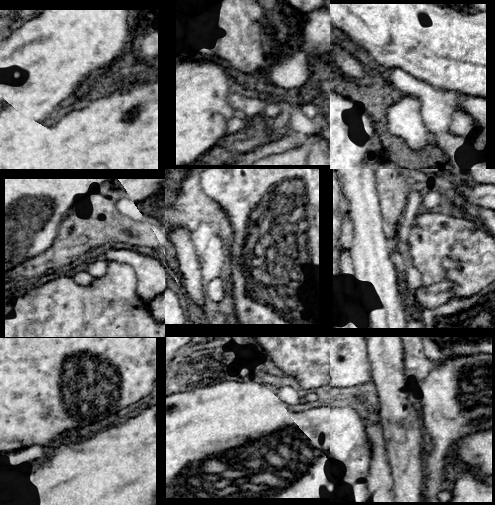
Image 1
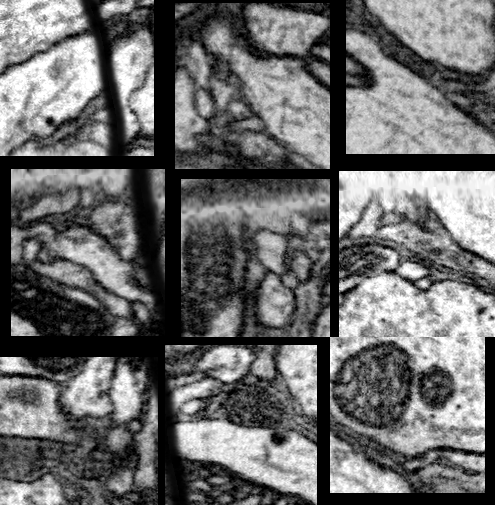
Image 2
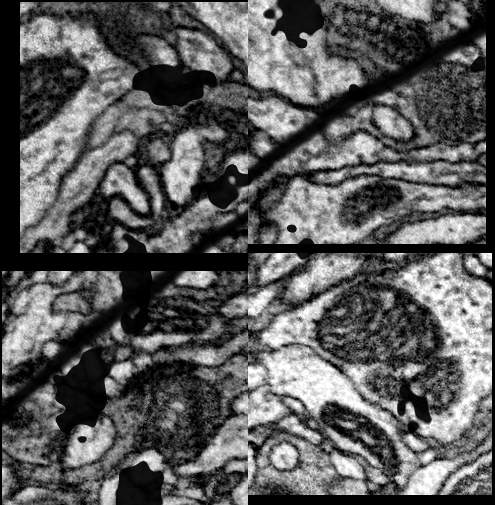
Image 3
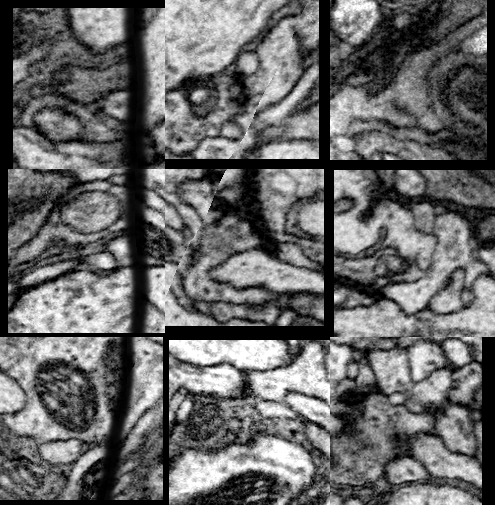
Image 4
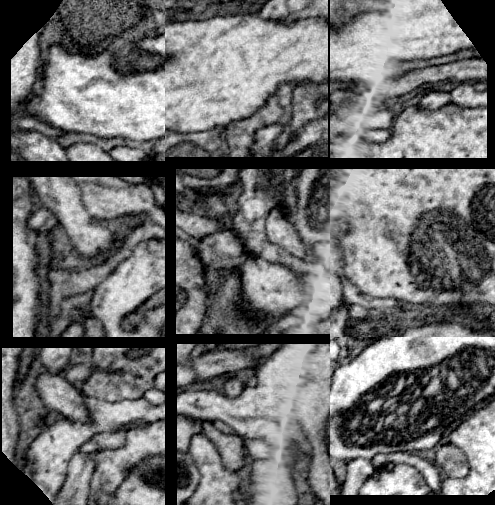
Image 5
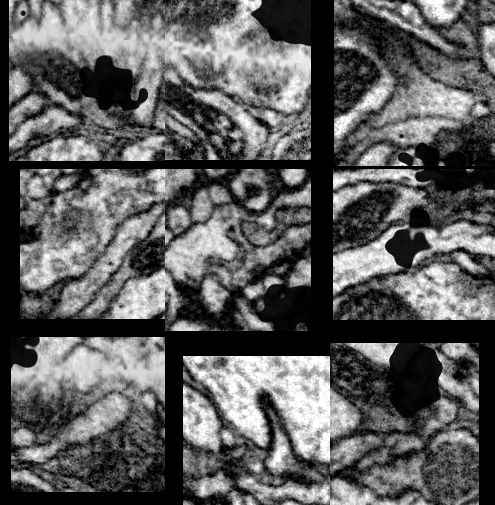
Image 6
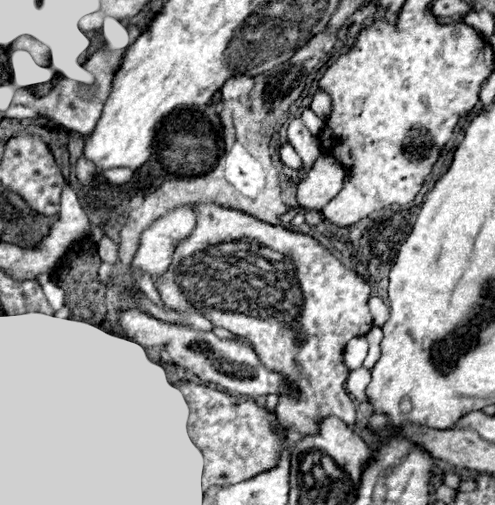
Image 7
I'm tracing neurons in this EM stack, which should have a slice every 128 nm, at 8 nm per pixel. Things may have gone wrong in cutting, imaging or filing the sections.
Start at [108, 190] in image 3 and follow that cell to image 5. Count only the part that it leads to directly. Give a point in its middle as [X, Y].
[55, 353]

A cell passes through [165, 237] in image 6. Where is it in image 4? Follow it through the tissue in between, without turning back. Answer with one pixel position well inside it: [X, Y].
[449, 302]

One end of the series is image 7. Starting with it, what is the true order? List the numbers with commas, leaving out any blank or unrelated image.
7, 1, 2, 5, 4, 6, 3

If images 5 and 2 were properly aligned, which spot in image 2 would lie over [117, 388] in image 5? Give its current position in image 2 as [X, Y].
[117, 235]

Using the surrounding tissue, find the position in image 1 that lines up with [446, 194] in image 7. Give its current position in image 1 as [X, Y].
[131, 425]

